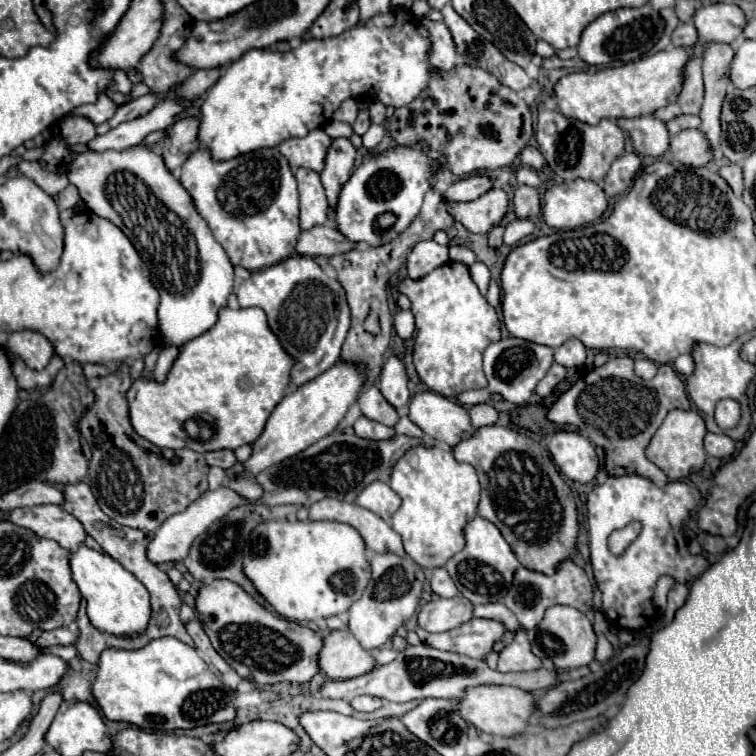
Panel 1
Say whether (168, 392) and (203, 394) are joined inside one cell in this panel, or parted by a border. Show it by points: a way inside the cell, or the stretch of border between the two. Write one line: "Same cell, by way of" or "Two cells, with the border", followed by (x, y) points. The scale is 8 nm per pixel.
Same cell, by way of (171, 387), (193, 382)

